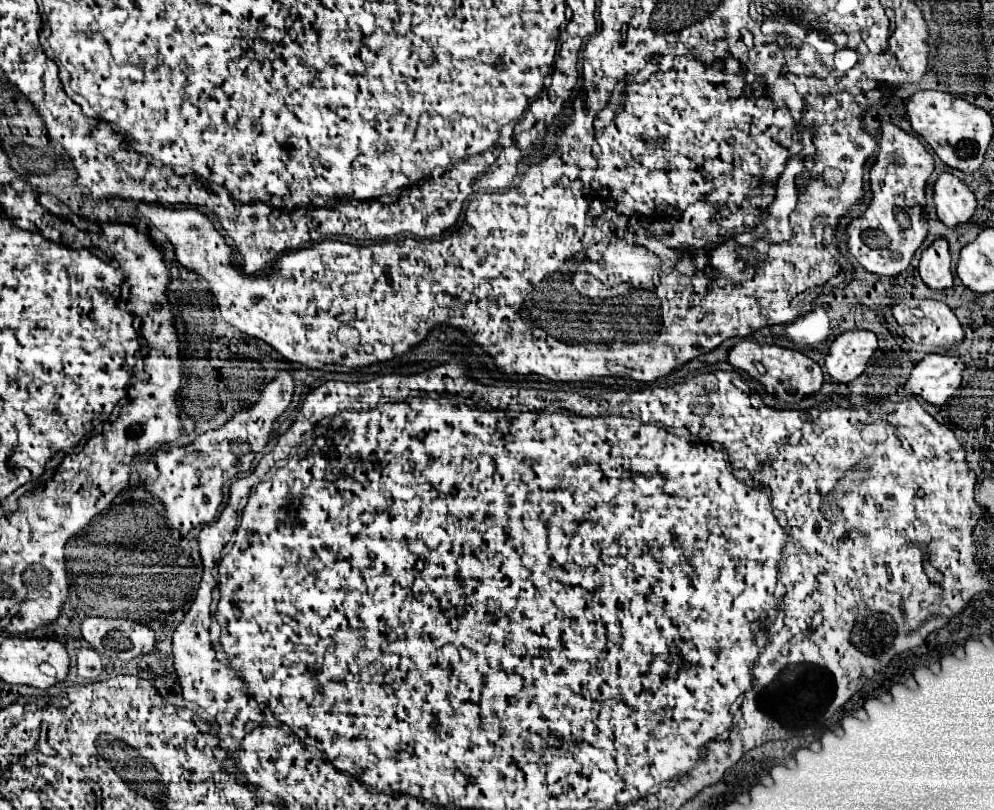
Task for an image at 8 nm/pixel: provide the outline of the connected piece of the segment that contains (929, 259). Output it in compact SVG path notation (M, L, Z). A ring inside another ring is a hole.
M936 240L930 248L922 252L920 266L918 266L922 282L930 290L946 290L952 288L954 278L950 272L950 252L946 240Z

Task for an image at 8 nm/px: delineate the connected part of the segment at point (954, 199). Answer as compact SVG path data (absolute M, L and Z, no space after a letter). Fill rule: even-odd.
M942 174L938 178L934 186L934 202L938 218L950 228L970 222L976 212L976 196L954 174Z

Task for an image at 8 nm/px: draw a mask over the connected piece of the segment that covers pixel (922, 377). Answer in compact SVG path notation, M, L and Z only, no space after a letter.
M930 354L914 366L904 384L906 394L920 396L932 406L944 406L960 386L964 364L956 356Z

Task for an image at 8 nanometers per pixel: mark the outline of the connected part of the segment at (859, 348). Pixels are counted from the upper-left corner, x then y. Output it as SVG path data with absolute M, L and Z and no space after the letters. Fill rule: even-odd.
M868 330L844 332L830 346L830 354L826 356L826 370L834 382L848 384L864 372L876 348L878 340L874 332Z

